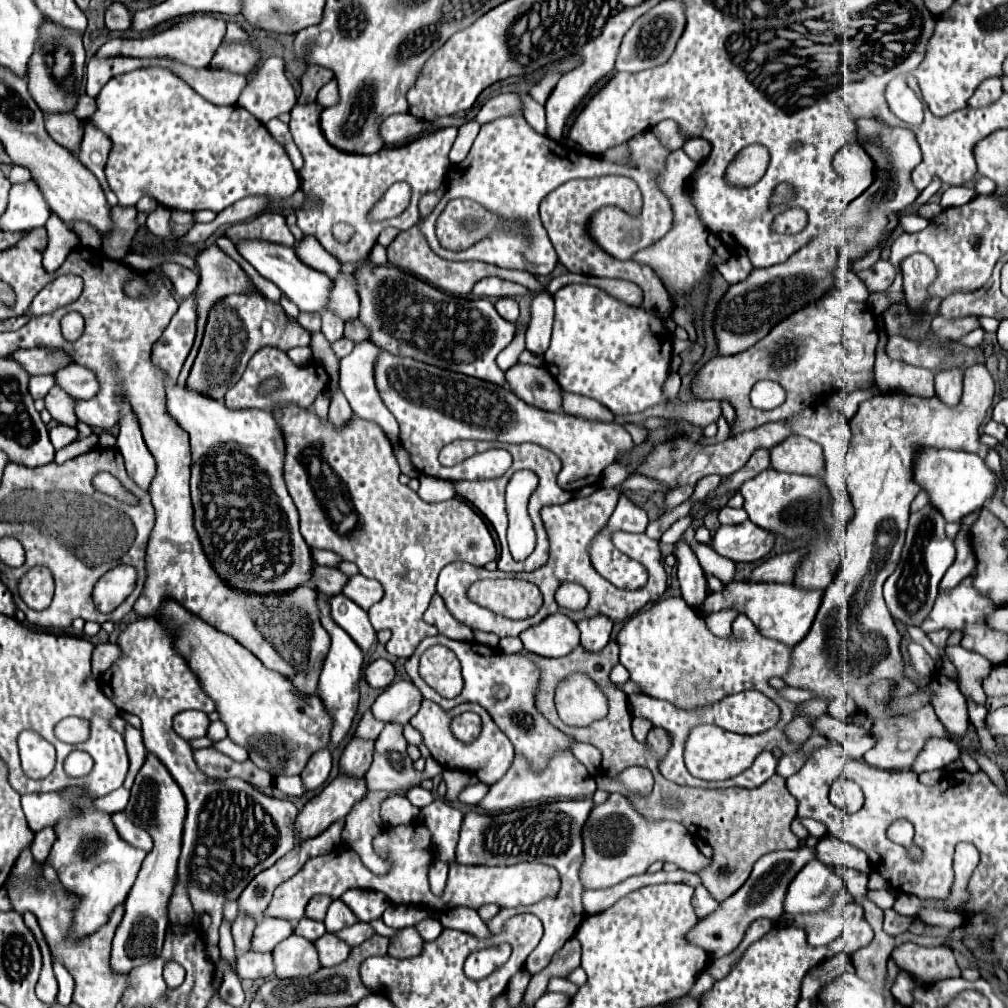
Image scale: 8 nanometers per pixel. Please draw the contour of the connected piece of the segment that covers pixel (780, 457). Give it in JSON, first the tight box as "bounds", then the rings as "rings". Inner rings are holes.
{"bounds":[769,436,825,476],"rings":[[[803,436],[785,438],[779,446],[773,446],[769,454],[771,454],[771,468],[779,472],[817,476],[825,466],[821,446]]]}

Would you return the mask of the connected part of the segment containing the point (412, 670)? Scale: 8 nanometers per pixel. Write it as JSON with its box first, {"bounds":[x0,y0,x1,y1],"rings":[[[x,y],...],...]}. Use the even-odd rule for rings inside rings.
{"bounds":[405,634,575,772],"rings":[[[437,634],[421,641],[415,654],[407,660],[405,670],[407,670],[409,678],[413,680],[413,684],[419,688],[419,692],[423,694],[423,698],[439,704],[443,710],[451,710],[453,706],[457,706],[461,702],[481,704],[489,712],[493,722],[501,728],[501,732],[511,740],[515,754],[523,756],[527,760],[527,764],[531,766],[531,770],[535,770],[535,772],[543,770],[555,752],[559,752],[559,750],[571,752],[571,744],[575,742],[575,738],[571,738],[571,736],[563,734],[561,730],[553,728],[551,724],[547,724],[545,716],[535,708],[535,694],[537,694],[537,686],[541,680],[541,672],[539,672],[539,666],[529,658],[527,652],[505,654],[499,648],[489,648],[479,642],[459,642],[459,640],[451,640],[447,636]],[[435,645],[447,646],[449,650],[457,654],[461,664],[463,690],[453,700],[445,700],[443,696],[439,696],[433,688],[429,688],[421,680],[421,676],[417,672],[419,656],[423,654],[423,650]]]}

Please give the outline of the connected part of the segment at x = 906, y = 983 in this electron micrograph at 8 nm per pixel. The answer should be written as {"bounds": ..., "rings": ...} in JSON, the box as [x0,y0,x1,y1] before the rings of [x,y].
{"bounds":[891,970,921,1006],"rings":[[[901,970],[901,974],[897,976],[897,980],[895,980],[893,988],[891,988],[891,994],[893,994],[893,998],[895,998],[899,1004],[909,1006],[909,1004],[911,1004],[911,990],[913,990],[915,986],[919,986],[919,984],[921,984],[921,982],[915,980],[915,976],[911,976],[909,972],[903,972],[903,970]]]}

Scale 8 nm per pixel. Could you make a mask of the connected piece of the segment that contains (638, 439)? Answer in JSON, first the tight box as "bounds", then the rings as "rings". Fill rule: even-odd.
{"bounds":[623,422,649,446],"rings":[[[625,422],[623,426],[629,430],[629,434],[633,436],[633,442],[635,442],[637,446],[639,446],[639,444],[643,444],[643,442],[647,440],[649,430],[647,430],[643,424],[629,424],[629,422]]]}

